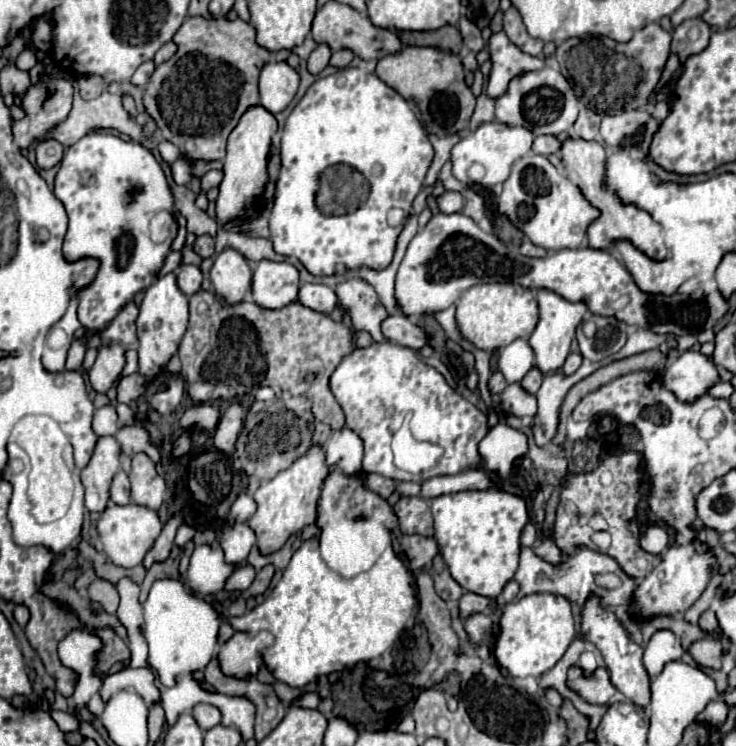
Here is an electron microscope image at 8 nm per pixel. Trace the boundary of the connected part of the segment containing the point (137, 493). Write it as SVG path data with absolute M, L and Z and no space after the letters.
M138 453L132 459L132 471L130 471L130 497L136 505L144 505L148 509L158 511L160 505L166 501L166 481L158 475L154 469L154 463L146 453Z

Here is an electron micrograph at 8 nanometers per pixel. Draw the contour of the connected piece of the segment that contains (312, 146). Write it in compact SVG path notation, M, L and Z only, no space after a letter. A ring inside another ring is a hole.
M348 67L314 81L288 115L280 139L282 167L268 221L274 251L300 259L312 275L334 275L360 267L388 267L398 229L388 225L386 215L394 207L412 209L432 155L434 150L428 135L406 99L374 73L368 75L358 67ZM338 165L363 174L370 189L366 201L356 211L328 215L318 209L316 195L320 177L324 177L326 169Z

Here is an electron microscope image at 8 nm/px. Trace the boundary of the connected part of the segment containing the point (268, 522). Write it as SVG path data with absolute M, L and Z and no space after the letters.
M312 445L300 459L296 459L288 469L280 471L274 479L262 483L254 493L254 501L258 503L256 513L248 519L248 525L258 537L258 547L262 553L278 551L292 533L298 533L306 525L314 523L318 517L318 501L324 479L330 475L330 467L326 465L326 455L320 445Z

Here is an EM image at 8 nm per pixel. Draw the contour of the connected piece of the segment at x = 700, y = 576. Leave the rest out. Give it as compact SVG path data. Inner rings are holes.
M692 543L688 545L670 545L664 553L660 563L654 567L654 571L638 585L634 593L634 611L642 617L650 617L650 613L678 613L686 611L706 589L712 569L716 571L716 555L706 543L700 543L696 549Z

